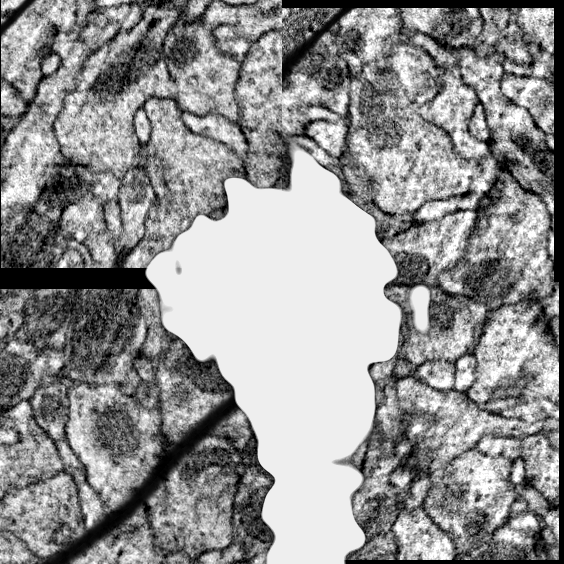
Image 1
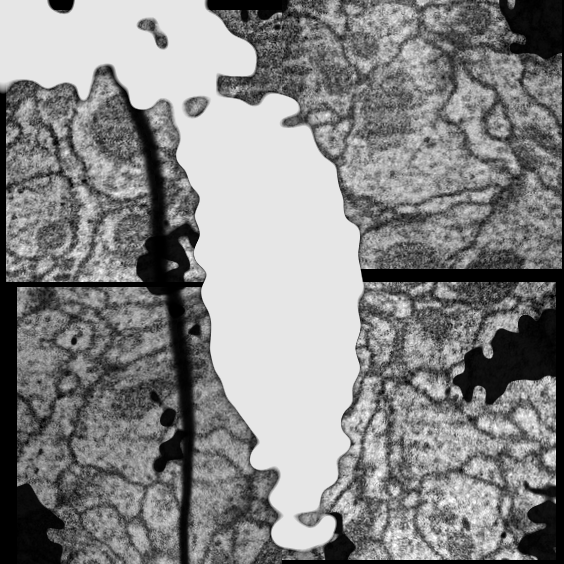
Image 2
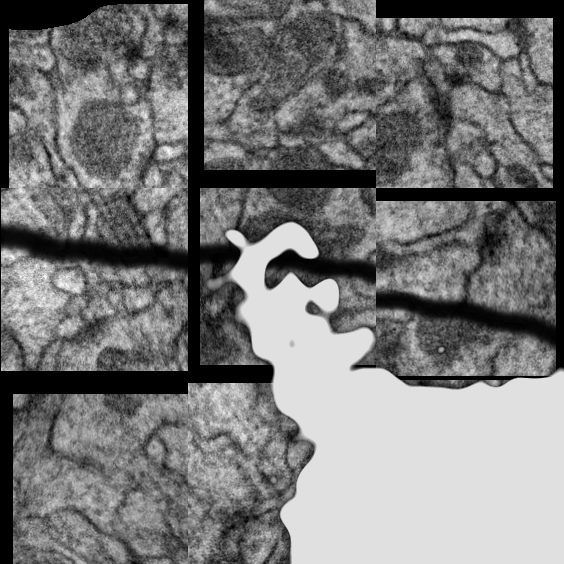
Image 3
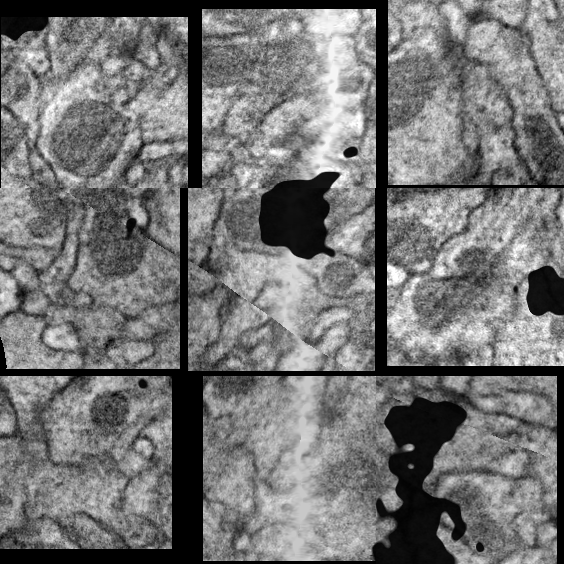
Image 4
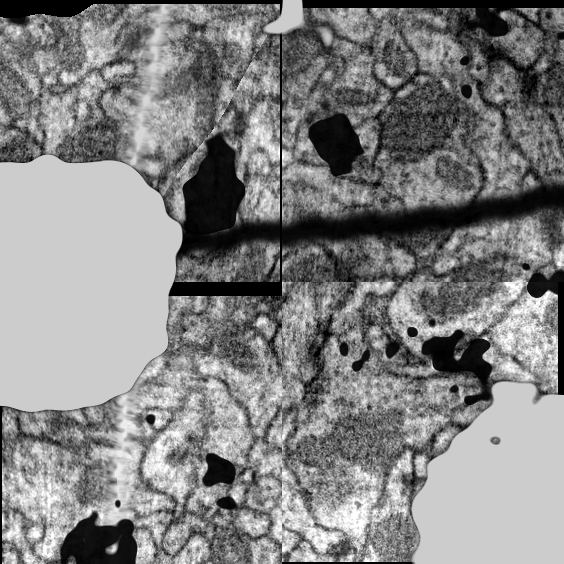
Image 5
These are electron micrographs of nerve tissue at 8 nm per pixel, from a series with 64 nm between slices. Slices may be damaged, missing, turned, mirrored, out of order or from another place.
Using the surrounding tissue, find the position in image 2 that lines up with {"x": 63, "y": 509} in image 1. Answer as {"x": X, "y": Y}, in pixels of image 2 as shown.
{"x": 56, "y": 213}

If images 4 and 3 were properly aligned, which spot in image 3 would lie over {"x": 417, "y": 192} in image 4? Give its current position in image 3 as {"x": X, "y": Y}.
{"x": 405, "y": 254}

